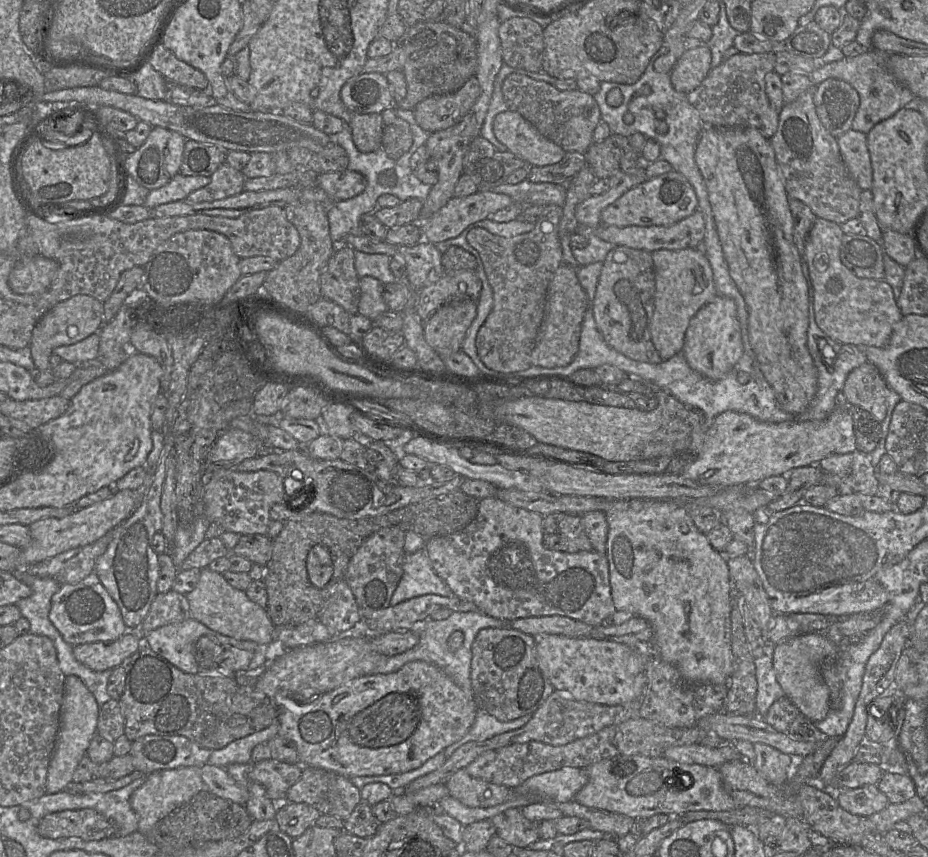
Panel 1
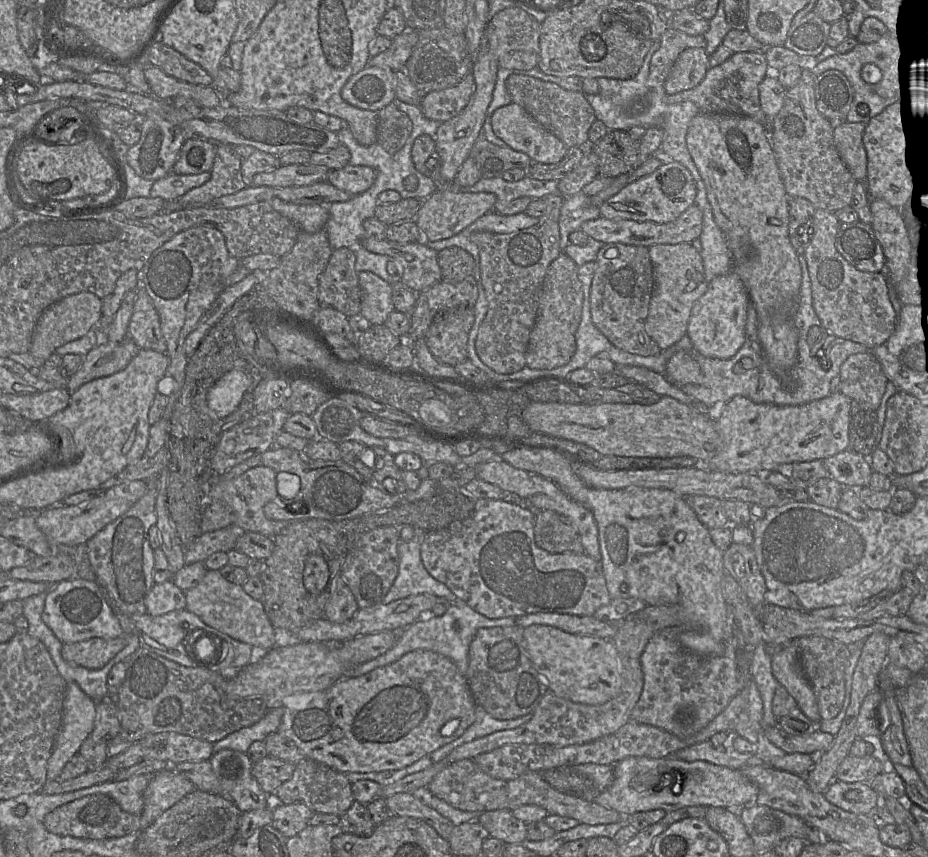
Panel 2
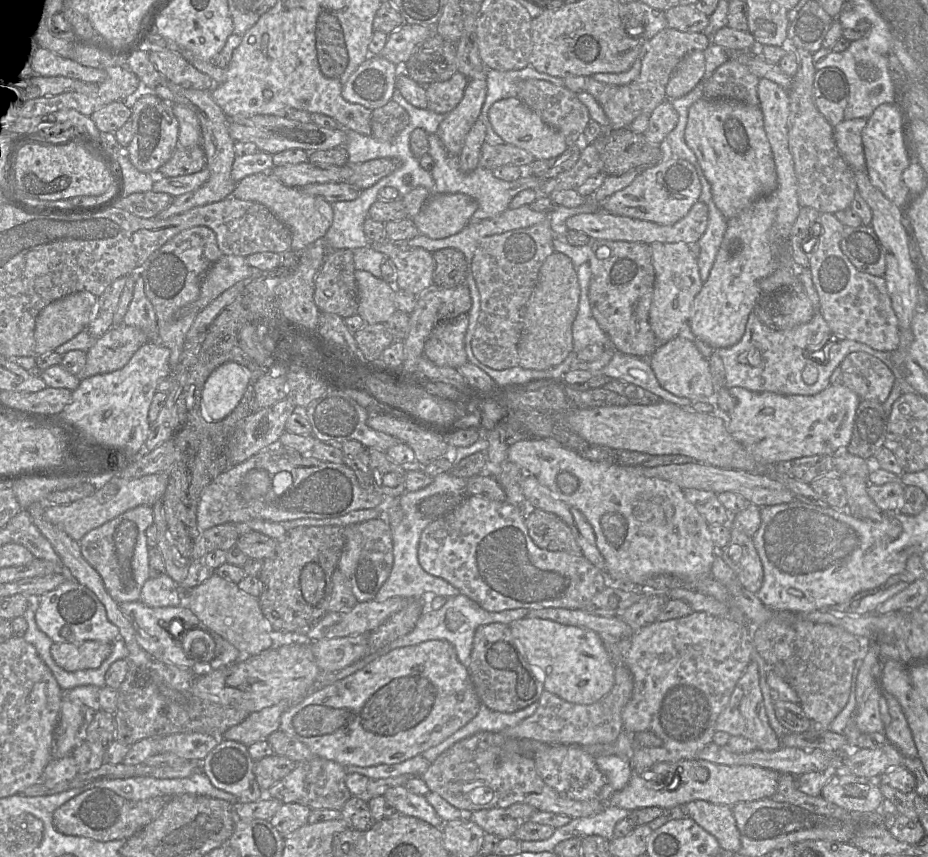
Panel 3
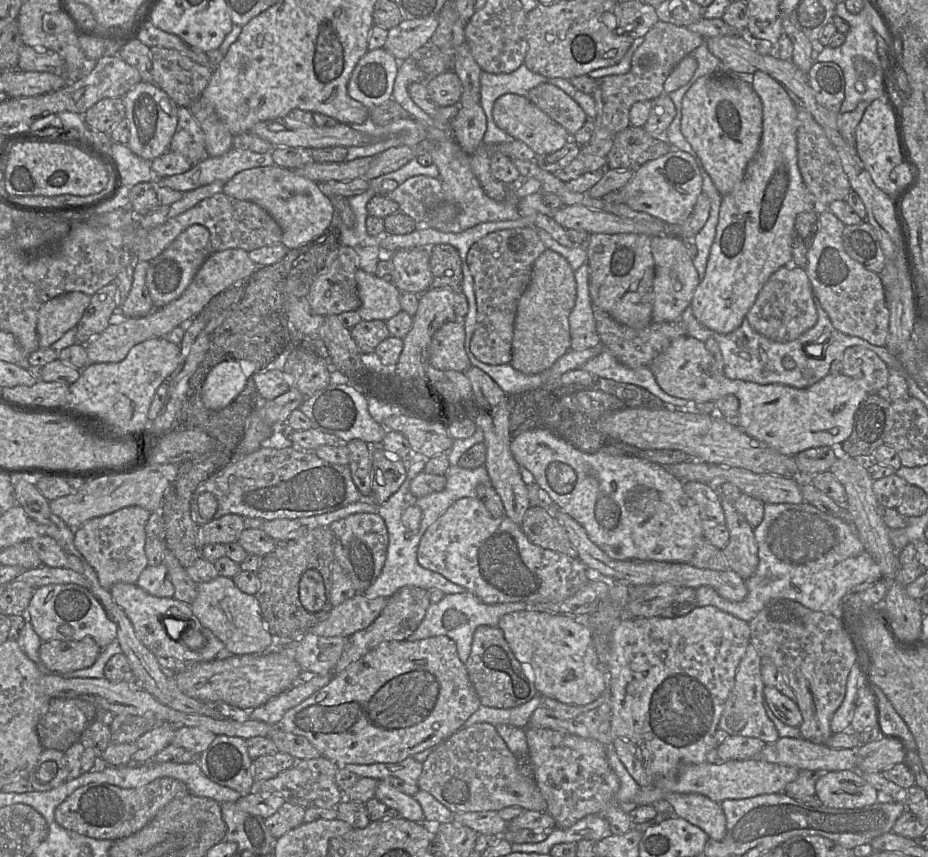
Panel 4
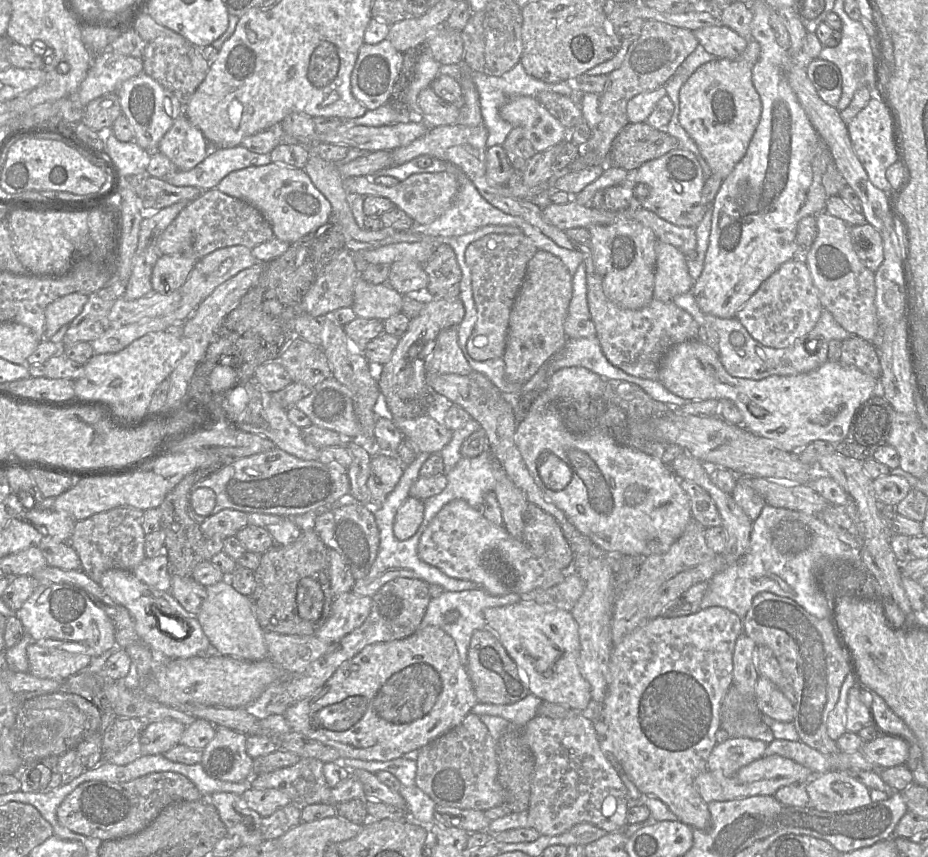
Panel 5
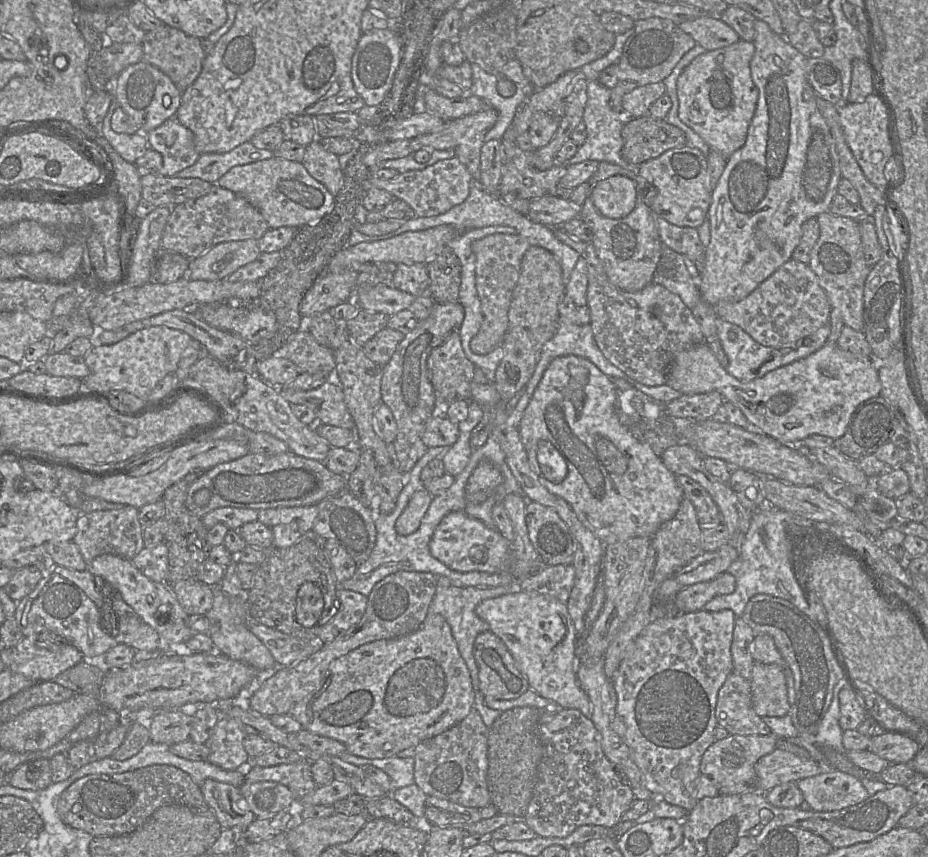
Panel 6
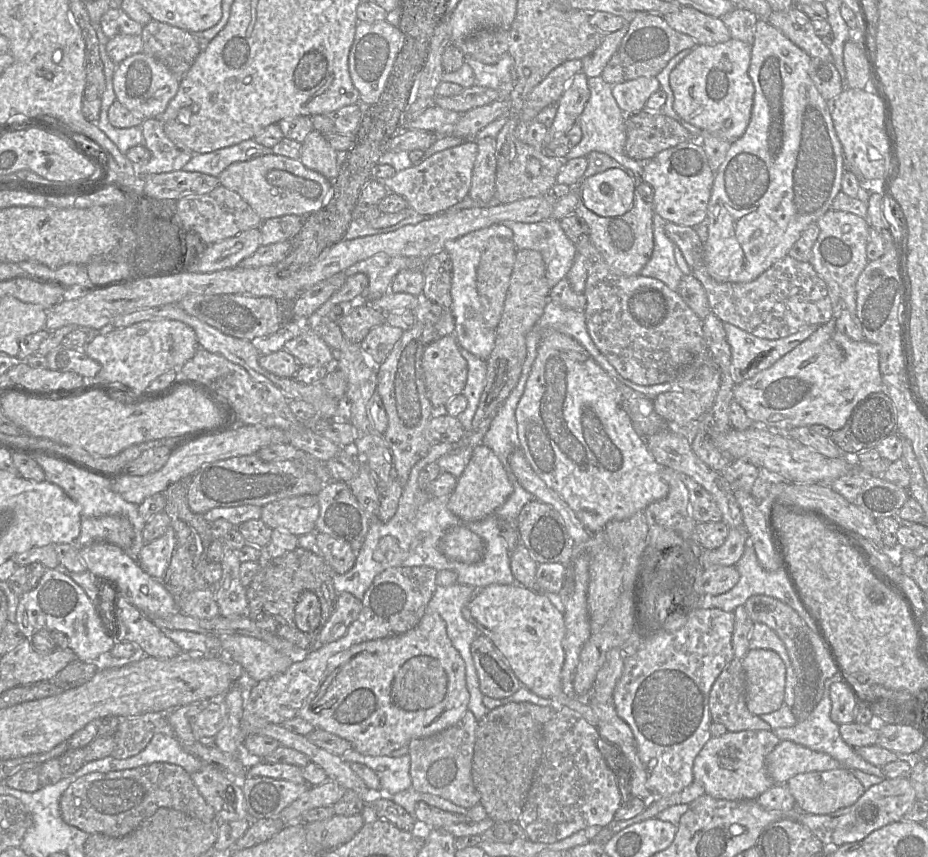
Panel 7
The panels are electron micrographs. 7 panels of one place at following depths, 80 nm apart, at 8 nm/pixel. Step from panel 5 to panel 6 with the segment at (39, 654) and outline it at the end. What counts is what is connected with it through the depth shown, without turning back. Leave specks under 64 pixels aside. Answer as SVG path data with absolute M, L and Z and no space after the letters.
M24 636L13 649L12 662L6 669L36 682L52 681L83 659L83 654L69 643L57 644L54 641L32 643Z

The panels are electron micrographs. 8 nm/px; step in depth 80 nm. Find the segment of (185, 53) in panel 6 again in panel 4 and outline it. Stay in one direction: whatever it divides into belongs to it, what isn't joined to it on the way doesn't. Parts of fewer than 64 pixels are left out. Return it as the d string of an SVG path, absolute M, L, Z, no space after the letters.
M151 47L154 84L179 107L189 107L208 86L213 70L177 50Z

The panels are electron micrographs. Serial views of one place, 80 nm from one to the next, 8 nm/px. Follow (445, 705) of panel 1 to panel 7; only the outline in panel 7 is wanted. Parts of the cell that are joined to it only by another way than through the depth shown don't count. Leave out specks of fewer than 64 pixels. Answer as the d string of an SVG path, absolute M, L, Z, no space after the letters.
M425 612L418 624L407 632L382 639L361 642L332 656L328 661L325 676L318 690L308 698L299 710L298 716L311 723L315 728L325 730L348 740L352 744L352 748L363 755L390 756L394 750L408 746L413 739L432 736L456 724L468 710L469 699L470 694L466 684L465 662L447 635L445 621L436 612Z

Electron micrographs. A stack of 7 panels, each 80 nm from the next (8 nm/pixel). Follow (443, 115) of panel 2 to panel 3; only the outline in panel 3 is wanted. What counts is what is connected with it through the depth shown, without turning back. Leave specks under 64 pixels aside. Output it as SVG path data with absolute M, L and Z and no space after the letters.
M460 72L443 82L435 82L425 87L427 97L427 109L447 115L461 101L464 90L468 84L468 78Z

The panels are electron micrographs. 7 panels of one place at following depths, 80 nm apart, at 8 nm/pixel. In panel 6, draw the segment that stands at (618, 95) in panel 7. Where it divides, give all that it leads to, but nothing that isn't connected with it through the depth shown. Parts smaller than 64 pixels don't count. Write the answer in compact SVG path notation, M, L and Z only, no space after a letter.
M663 82L637 87L625 94L622 99L625 120L648 114L651 105L664 94L666 86Z

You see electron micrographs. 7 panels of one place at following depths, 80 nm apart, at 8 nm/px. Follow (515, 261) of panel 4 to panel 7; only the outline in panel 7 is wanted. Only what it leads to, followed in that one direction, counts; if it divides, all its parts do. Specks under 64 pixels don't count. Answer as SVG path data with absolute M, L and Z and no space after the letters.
M490 238L477 269L477 290L485 324L495 330L503 313L517 252L512 239Z

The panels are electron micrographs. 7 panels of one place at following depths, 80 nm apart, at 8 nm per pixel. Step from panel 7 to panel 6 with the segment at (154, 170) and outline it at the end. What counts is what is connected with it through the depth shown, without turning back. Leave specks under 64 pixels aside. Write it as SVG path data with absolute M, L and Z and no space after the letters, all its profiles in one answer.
M175 117L149 132L147 140L149 148L162 156L163 163L157 174L164 177L176 176L195 164L200 156L194 145L192 131Z

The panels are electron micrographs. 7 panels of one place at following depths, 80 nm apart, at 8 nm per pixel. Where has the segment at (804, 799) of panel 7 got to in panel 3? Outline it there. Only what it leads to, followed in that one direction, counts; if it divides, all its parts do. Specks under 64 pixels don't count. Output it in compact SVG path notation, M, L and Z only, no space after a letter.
M845 771L835 774L825 784L820 795L844 810L857 812L881 810L884 800L876 780Z

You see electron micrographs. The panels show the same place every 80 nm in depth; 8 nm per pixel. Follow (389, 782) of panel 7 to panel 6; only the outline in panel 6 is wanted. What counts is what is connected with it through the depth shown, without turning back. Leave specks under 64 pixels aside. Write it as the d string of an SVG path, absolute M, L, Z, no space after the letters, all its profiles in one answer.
M345 752L340 758L356 766L373 765L383 770L391 779L392 789L410 786L415 783L413 757L388 757L383 759L369 759Z

